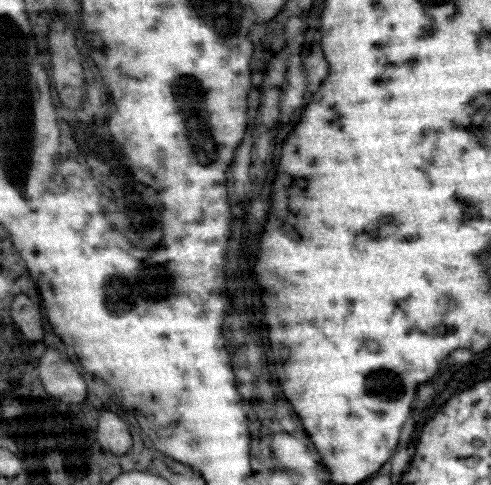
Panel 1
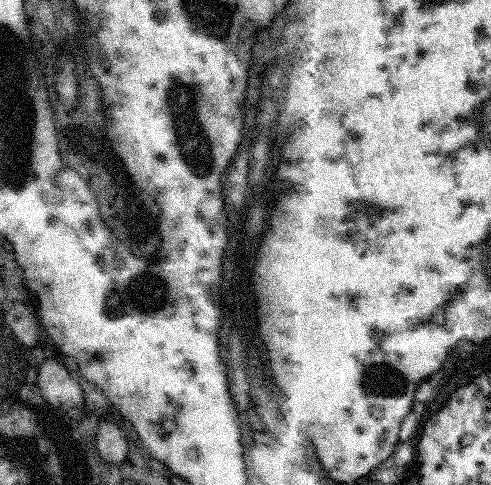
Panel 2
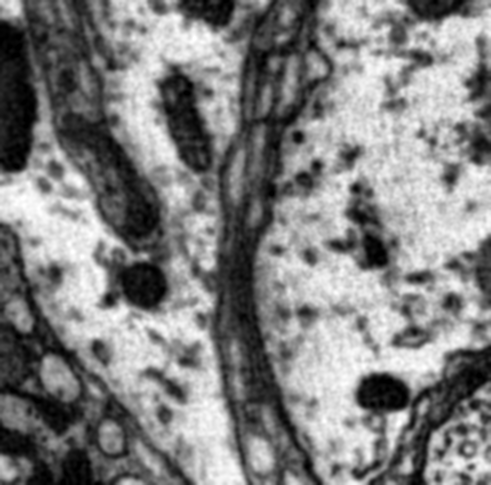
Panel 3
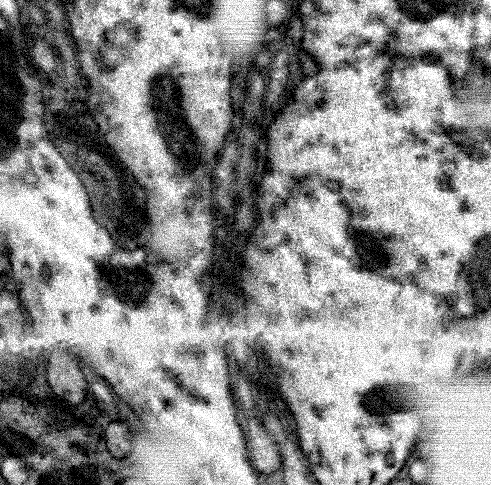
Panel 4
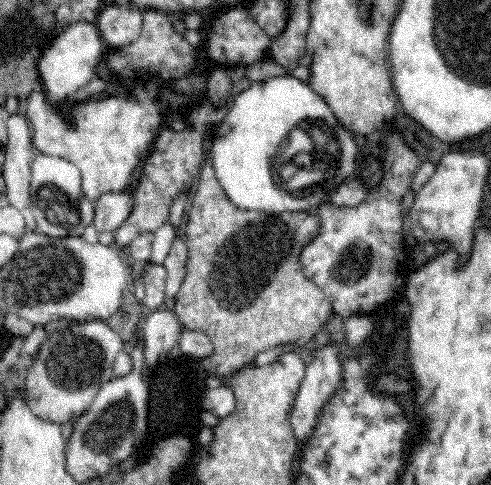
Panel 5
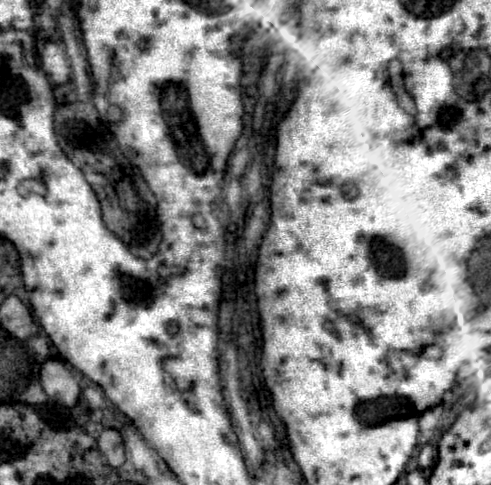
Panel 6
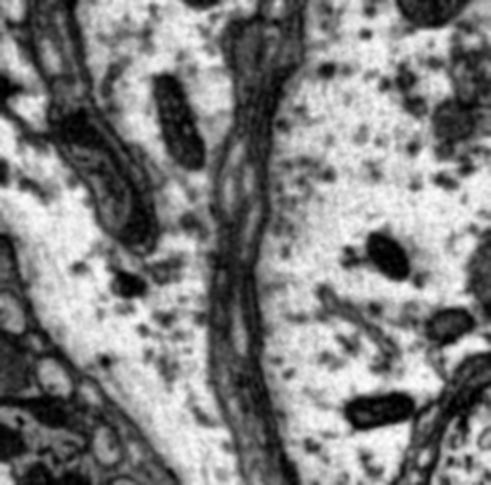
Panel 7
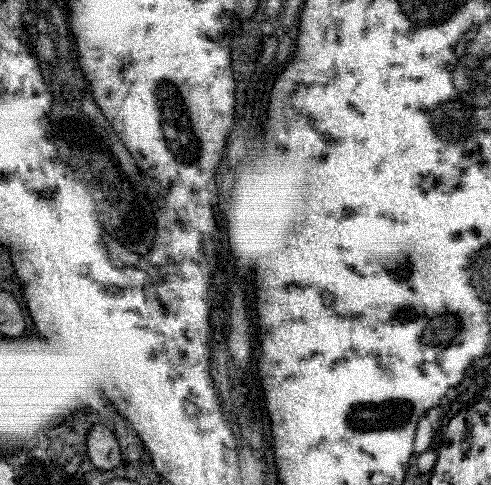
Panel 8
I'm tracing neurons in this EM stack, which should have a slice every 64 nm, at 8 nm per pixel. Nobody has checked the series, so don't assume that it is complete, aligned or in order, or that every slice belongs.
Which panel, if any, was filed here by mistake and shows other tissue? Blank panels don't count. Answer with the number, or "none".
5

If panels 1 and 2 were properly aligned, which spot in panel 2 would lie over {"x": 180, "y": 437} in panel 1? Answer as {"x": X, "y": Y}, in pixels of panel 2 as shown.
{"x": 179, "y": 446}

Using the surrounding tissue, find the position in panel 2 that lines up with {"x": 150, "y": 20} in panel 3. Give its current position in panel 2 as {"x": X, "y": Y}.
{"x": 149, "y": 29}

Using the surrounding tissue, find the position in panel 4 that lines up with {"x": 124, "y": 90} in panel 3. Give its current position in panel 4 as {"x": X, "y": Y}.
{"x": 115, "y": 89}

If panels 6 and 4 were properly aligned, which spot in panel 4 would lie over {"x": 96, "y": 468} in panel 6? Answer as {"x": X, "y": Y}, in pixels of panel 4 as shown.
{"x": 101, "y": 464}

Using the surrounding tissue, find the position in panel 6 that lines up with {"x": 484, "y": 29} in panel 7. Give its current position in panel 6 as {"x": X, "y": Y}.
{"x": 480, "y": 24}

